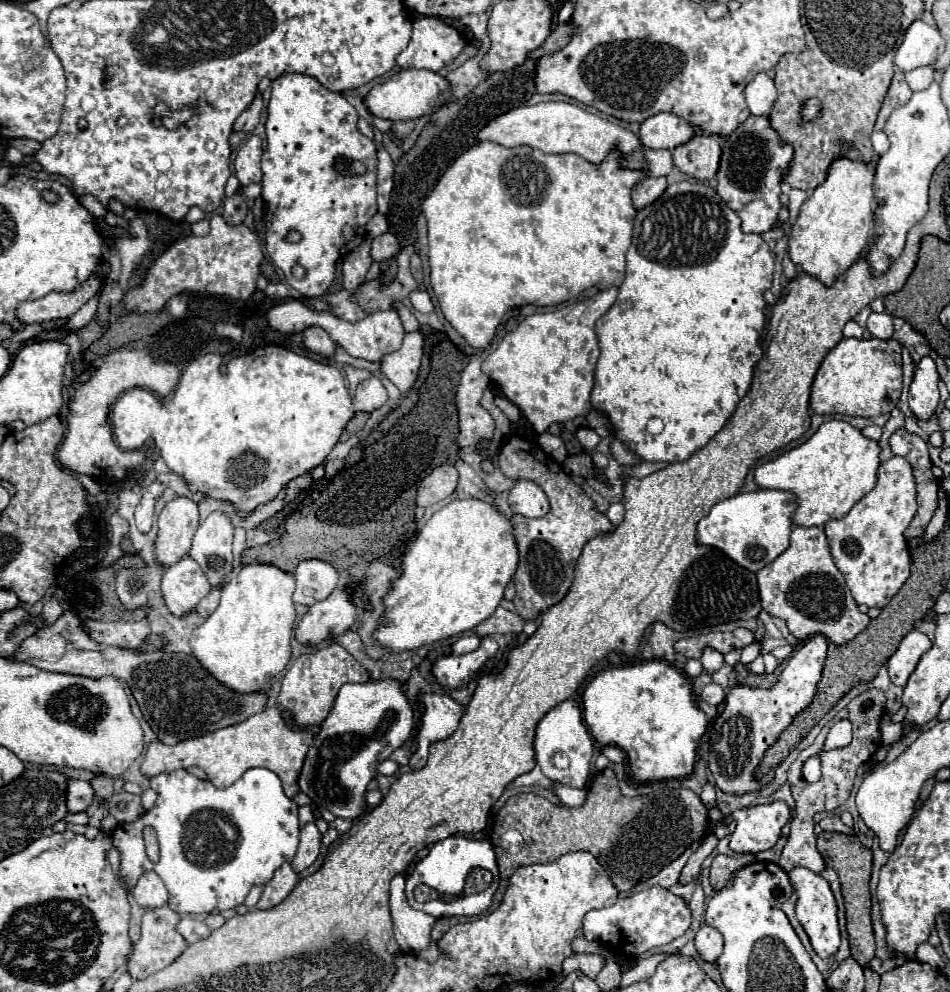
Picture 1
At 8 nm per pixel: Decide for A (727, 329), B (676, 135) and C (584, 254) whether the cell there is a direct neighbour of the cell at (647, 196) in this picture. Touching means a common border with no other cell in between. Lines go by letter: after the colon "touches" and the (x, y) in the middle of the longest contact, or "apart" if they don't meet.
A: touches (655, 199)
B: apart
C: touches (636, 183)

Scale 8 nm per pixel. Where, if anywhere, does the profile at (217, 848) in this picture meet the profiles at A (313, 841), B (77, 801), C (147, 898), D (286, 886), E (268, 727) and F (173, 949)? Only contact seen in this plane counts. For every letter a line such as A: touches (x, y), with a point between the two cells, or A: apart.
A: touches (297, 845)
B: apart
C: touches (160, 879)
D: touches (274, 871)
E: touches (246, 771)
F: touches (174, 910)

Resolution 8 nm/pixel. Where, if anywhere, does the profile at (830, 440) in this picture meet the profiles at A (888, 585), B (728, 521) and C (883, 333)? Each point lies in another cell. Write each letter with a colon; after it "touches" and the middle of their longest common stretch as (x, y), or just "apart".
A: touches (860, 498)
B: touches (788, 491)
C: apart

